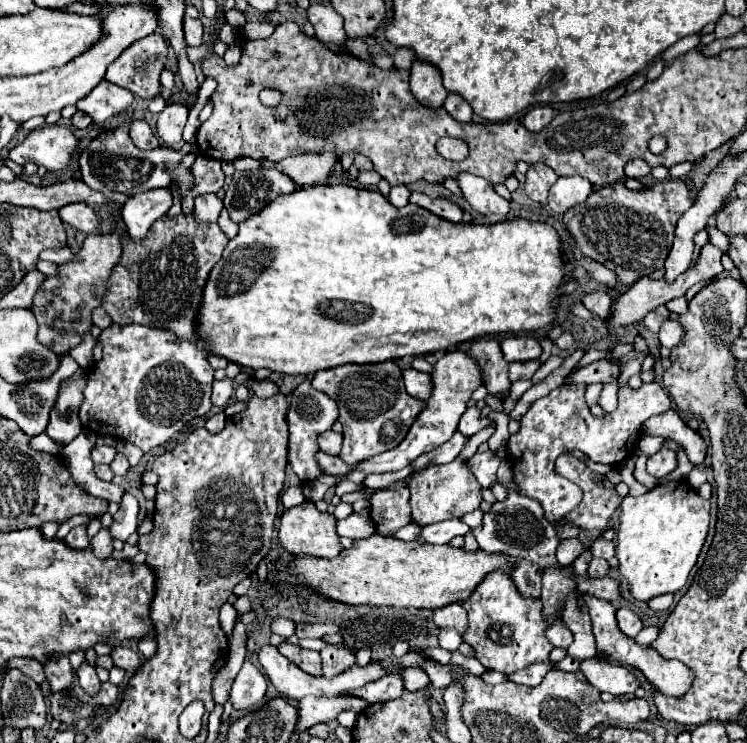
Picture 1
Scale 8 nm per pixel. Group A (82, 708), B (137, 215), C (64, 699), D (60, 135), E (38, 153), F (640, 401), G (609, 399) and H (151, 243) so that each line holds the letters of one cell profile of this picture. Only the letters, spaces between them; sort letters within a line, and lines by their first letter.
A C
B
D E
F
G
H

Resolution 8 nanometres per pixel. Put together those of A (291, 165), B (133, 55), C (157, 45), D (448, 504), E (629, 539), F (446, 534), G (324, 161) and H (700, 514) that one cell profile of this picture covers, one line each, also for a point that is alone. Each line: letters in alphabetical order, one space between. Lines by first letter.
A G
B C
D
E H
F

